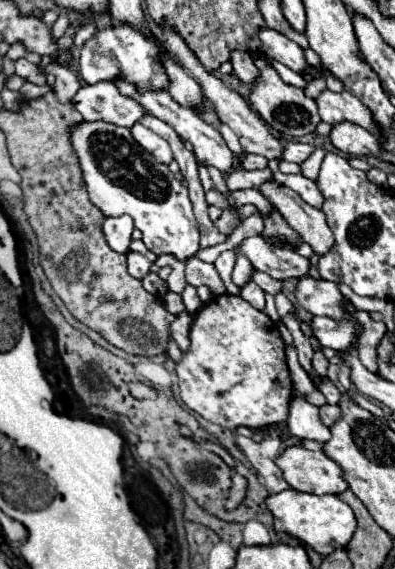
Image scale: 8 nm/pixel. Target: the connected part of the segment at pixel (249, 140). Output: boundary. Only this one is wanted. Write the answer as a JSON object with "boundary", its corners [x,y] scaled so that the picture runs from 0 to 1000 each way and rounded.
{"boundary":[[[413,39],[413,46],[408,46],[408,67],[413,67],[423,88],[448,102],[448,109],[458,109],[458,112],[478,123],[478,130],[509,148],[519,172],[524,172],[529,179],[539,179],[539,186],[544,186],[544,193],[549,193],[559,214],[575,218],[575,221],[605,239],[605,250],[610,250],[610,257],[615,257],[615,264],[630,267],[630,271],[635,271],[635,267],[661,271],[661,274],[671,274],[671,278],[681,278],[681,281],[686,281],[686,278],[711,278],[711,257],[716,257],[716,250],[711,250],[706,243],[696,243],[696,239],[681,232],[676,218],[656,207],[656,200],[641,197],[635,186],[630,186],[595,158],[575,155],[575,148],[570,148],[559,137],[539,134],[539,127],[524,123],[524,120],[504,109],[504,102],[499,102],[499,98],[489,95],[489,88],[468,77],[468,70],[453,63],[453,56],[448,56],[438,46],[428,46],[423,39]]]}

